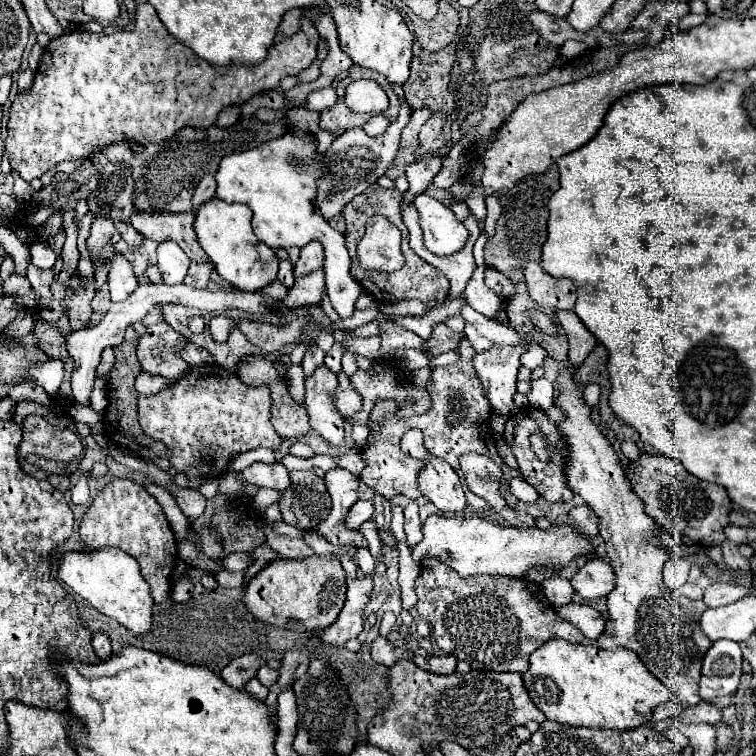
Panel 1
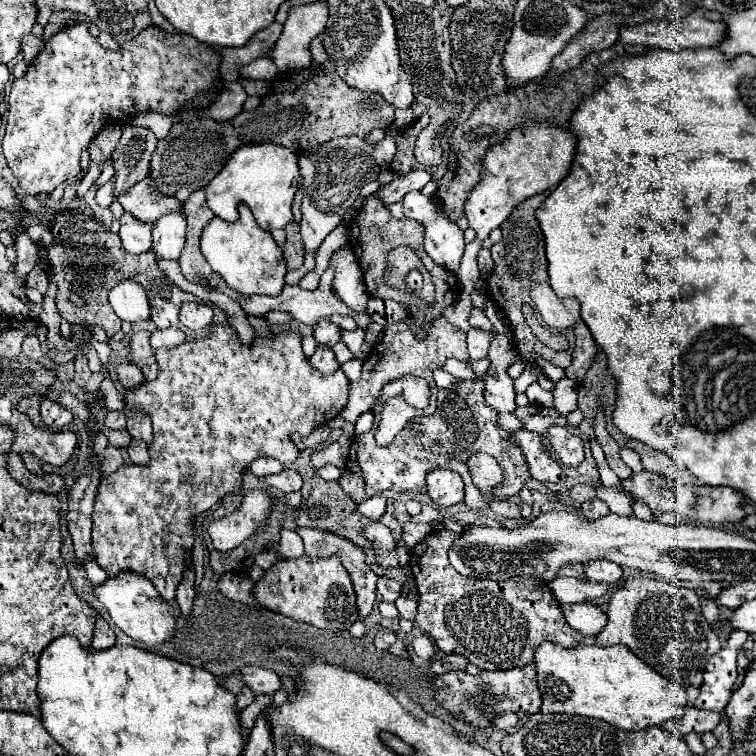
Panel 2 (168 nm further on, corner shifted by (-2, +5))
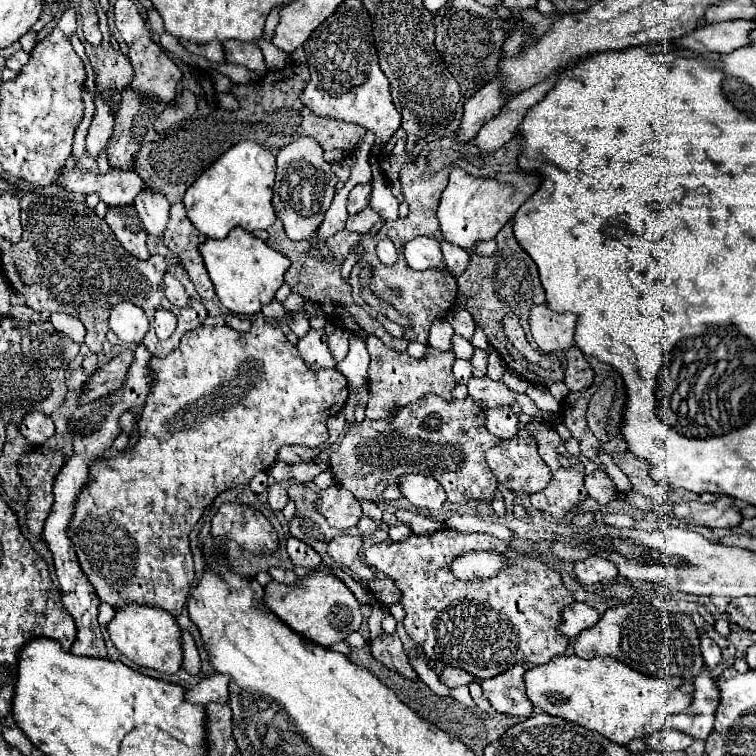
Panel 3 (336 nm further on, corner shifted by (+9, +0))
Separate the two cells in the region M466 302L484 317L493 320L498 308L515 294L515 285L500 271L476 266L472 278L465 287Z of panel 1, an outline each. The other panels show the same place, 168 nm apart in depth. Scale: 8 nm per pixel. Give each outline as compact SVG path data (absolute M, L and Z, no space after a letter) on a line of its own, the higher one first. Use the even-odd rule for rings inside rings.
M487 265L476 266L472 278L465 287L466 302L470 304L475 311L484 317L493 320L497 316L498 308L504 303L501 297L498 297L494 291L490 290L485 283L485 273Z
M494 268L486 269L485 283L503 301L510 299L515 294L514 283L511 283L510 279L505 277L503 273L500 273L500 271L494 270Z

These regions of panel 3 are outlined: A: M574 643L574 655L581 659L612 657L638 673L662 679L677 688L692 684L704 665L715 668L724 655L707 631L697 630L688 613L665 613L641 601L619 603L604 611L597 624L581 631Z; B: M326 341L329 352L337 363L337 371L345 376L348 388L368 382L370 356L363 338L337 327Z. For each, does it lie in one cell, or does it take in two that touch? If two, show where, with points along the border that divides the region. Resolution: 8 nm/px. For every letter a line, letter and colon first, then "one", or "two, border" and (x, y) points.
A: two, border (698, 630), (697, 633), (704, 664)
B: two, border (350, 332), (347, 337), (348, 347), (346, 355), (337, 363)

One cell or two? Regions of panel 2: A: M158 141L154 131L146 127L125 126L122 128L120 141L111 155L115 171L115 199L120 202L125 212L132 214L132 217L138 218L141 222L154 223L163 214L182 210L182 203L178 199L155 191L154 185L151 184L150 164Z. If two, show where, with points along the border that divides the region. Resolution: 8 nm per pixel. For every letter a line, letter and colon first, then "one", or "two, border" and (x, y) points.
A: two, border (148, 177), (140, 179), (115, 197)

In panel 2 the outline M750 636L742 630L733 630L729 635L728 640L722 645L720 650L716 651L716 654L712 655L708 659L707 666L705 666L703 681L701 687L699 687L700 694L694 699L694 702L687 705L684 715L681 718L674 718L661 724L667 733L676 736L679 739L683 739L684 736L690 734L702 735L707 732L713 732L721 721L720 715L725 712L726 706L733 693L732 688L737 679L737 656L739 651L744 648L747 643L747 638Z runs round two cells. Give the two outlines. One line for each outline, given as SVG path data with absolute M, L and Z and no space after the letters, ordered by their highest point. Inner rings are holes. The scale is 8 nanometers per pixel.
M733 630L720 650L708 659L699 687L700 694L690 705L721 715L725 712L737 679L736 659L749 637L742 630Z
M687 705L684 715L681 718L674 718L661 724L667 733L683 739L684 736L690 734L702 735L707 732L713 732L721 721L721 714L716 711L699 710L692 705Z

